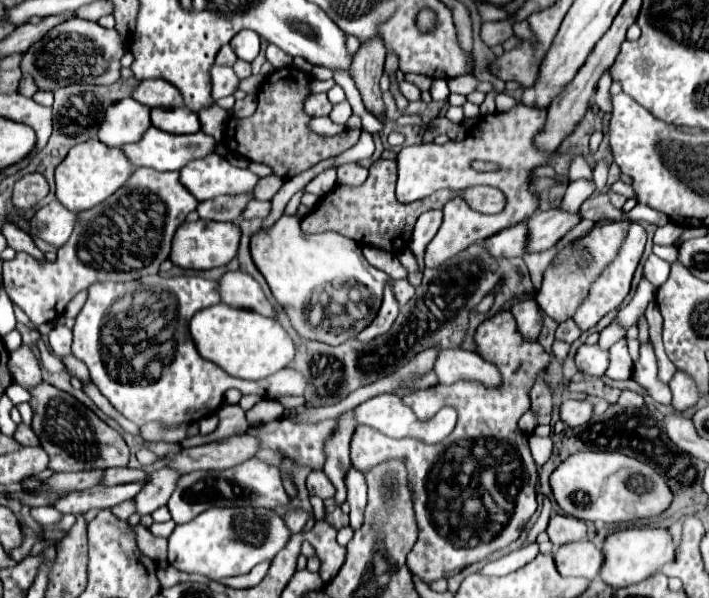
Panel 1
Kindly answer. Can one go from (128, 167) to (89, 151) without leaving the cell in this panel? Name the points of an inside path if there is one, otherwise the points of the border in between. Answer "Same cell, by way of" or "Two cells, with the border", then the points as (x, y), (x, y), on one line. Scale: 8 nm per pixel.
Same cell, by way of (103, 163)

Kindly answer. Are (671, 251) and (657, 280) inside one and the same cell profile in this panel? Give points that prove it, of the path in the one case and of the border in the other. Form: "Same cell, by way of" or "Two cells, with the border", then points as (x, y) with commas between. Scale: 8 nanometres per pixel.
Two cells, with the border (653, 254), (656, 255), (658, 258), (668, 261), (670, 264)

